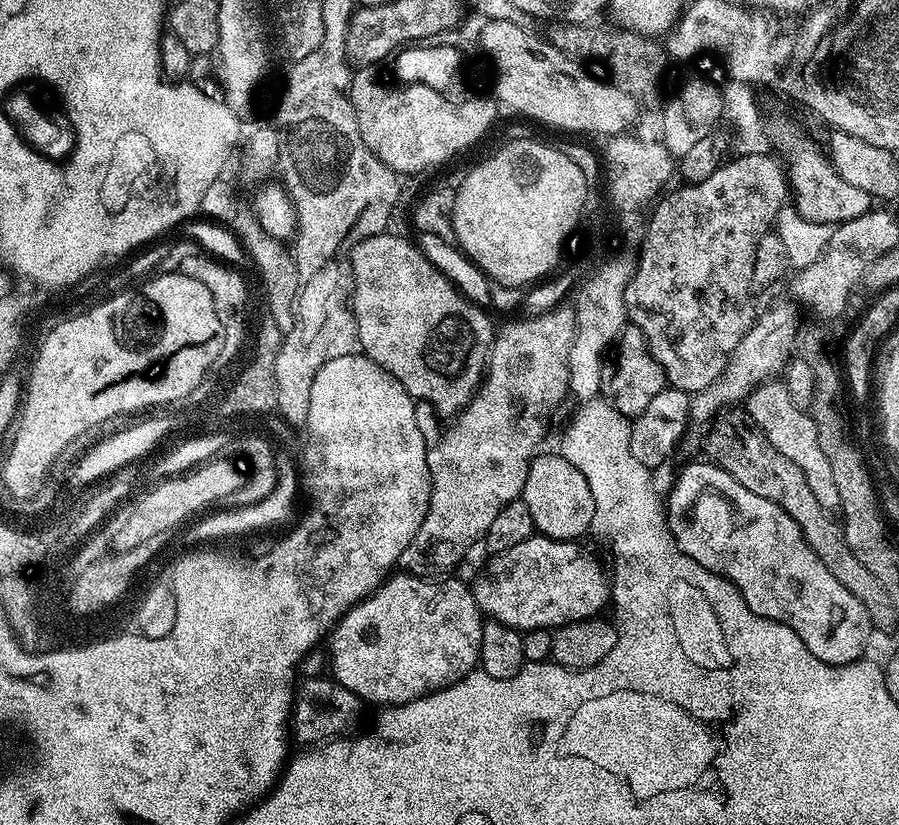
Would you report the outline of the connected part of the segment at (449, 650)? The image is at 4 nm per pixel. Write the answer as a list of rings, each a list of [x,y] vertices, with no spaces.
[[[407,574],[389,575],[388,579],[365,600],[359,600],[353,608],[341,616],[340,621],[332,629],[327,637],[326,645],[332,651],[332,672],[337,684],[346,686],[354,695],[360,697],[361,701],[373,700],[379,706],[391,706],[394,704],[405,704],[411,700],[422,698],[431,692],[437,692],[440,688],[448,688],[456,680],[461,680],[466,673],[473,671],[480,662],[480,643],[482,642],[482,626],[484,620],[480,608],[476,604],[476,599],[471,587],[460,580],[448,580],[452,578],[421,578],[419,576],[409,576]]]

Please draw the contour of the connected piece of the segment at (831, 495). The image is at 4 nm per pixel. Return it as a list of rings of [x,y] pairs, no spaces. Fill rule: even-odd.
[[[773,378],[759,384],[747,398],[746,414],[763,432],[770,446],[774,446],[778,454],[790,458],[794,466],[798,466],[798,470],[806,474],[806,482],[814,498],[818,498],[818,502],[822,502],[822,506],[830,510],[839,509],[840,499],[834,483],[834,469],[830,466],[830,458],[826,458],[822,445],[818,442],[818,429],[814,426],[811,411],[794,406],[783,379]]]

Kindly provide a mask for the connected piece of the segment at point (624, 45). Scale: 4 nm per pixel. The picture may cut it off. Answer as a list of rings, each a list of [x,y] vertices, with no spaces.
[[[556,22],[549,27],[552,29],[546,33],[546,39],[549,44],[552,44],[558,50],[562,50],[567,56],[572,57],[573,60],[581,62],[593,60],[594,63],[601,64],[609,72],[607,75],[610,77],[611,83],[616,84],[622,90],[626,90],[638,102],[654,99],[660,92],[660,75],[667,70],[668,64],[670,65],[667,47],[659,39],[643,36],[637,32],[632,32],[628,28],[613,26],[611,23],[608,23],[609,25],[600,23],[565,24],[563,22]]]

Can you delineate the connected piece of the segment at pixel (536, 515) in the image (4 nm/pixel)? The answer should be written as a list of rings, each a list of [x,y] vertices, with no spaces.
[[[563,454],[532,457],[526,474],[526,486],[522,497],[524,504],[530,510],[530,518],[534,518],[536,532],[541,536],[549,536],[551,540],[581,539],[583,532],[592,527],[594,518],[594,494],[590,494],[590,486],[582,474],[582,470],[566,462]]]

